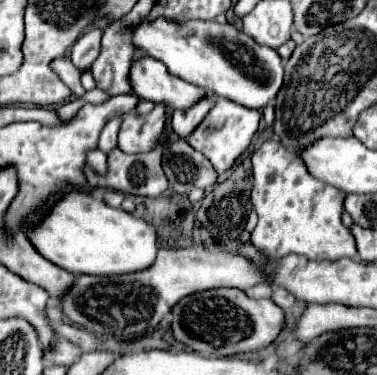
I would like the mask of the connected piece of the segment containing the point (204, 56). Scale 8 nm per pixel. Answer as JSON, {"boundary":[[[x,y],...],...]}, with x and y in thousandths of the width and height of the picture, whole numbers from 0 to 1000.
{"boundary":[[[411,51],[411,56],[379,56],[358,88],[353,88],[353,120],[358,131],[385,136],[395,152],[438,168],[448,195],[464,205],[480,205],[485,216],[501,216],[523,232],[538,232],[549,243],[565,243],[581,259],[613,264],[645,285],[660,291],[698,291],[714,269],[724,269],[751,227],[751,163],[735,136],[719,125],[682,120],[666,99],[655,99],[645,83],[629,83],[618,67],[597,61],[581,67],[576,56],[501,56],[501,61],[459,61],[443,51]]]}

